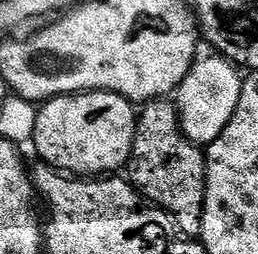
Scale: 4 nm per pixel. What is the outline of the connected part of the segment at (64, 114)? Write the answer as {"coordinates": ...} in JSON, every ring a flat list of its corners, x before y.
{"coordinates":[[78,92,71,96,55,96,53,100,45,100,39,105,38,108,38,126,34,126,34,134,31,138,31,143,36,144,36,152,43,163,48,164,50,167,59,170,64,174,71,174,73,177,83,178,104,178,109,174,116,174,116,172,125,167,132,153,134,146,134,138,136,137,136,121,138,119,137,109,134,107,131,100,122,98,113,92]]}

